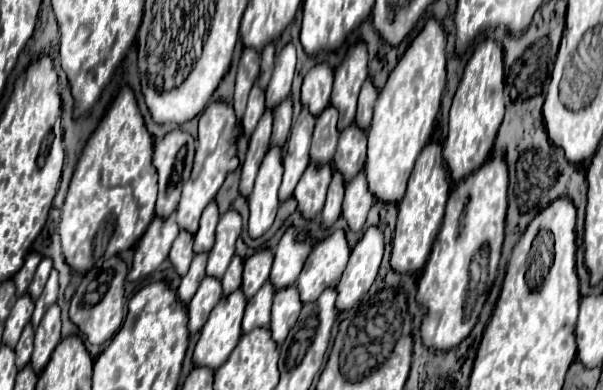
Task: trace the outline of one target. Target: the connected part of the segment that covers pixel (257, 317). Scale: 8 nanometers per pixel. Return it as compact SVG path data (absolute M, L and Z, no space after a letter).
M265 282L265 286L247 302L243 316L243 332L251 332L253 328L269 328L273 294L273 284Z

